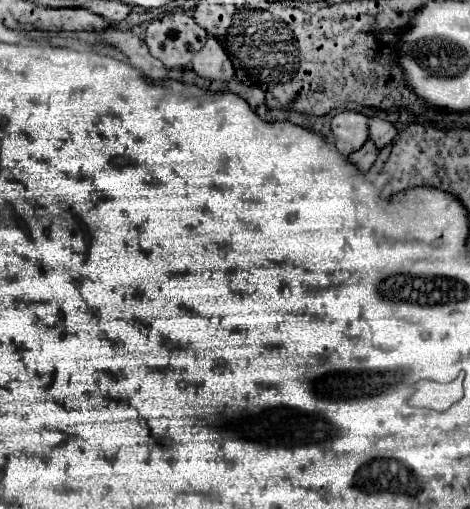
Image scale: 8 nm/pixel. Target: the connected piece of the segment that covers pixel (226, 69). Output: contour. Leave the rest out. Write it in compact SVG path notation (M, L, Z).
M210 36L206 44L196 52L192 60L192 68L198 76L208 80L232 80L234 78L234 66L220 46L218 38Z

